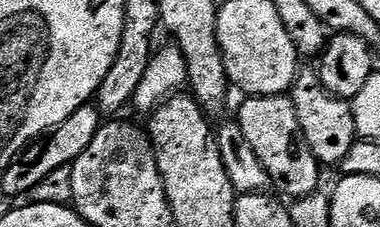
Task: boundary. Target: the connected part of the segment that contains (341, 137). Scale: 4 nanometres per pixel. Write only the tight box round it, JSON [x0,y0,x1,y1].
[291,67,359,166]

